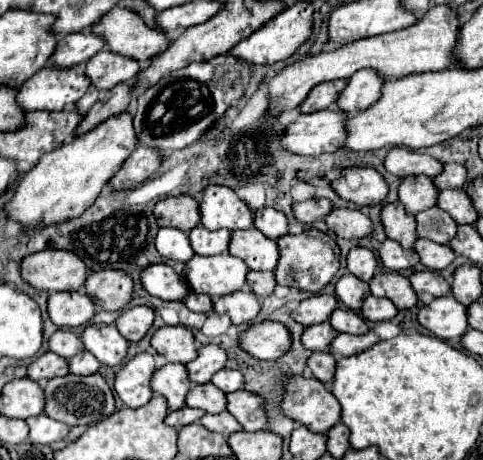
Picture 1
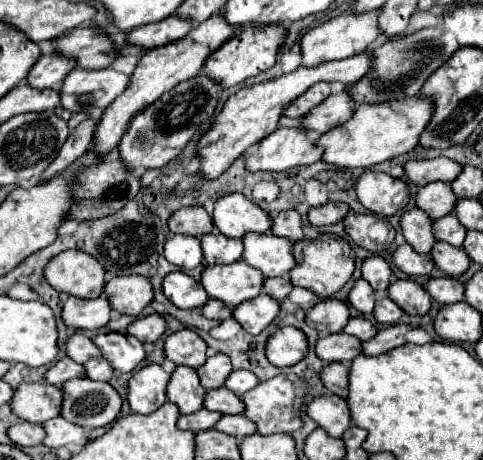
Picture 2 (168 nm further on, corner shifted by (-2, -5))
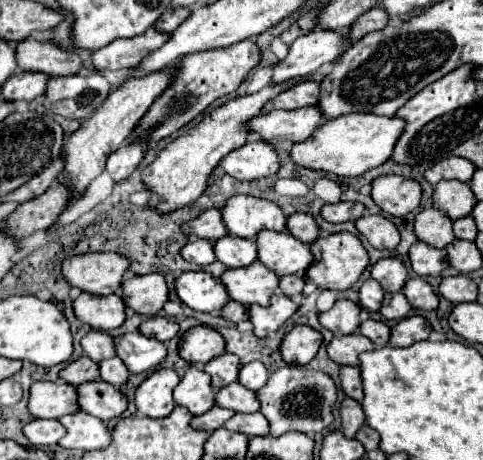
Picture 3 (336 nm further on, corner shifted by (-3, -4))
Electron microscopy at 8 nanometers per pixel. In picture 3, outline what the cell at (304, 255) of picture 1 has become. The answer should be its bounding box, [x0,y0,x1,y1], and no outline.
[306,232,370,290]

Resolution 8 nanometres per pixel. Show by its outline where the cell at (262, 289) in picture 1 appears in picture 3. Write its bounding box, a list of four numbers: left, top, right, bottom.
[280,276,306,298]

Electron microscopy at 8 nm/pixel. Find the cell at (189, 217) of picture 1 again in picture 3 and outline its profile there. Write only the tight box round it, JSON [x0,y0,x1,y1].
[182,208,228,240]

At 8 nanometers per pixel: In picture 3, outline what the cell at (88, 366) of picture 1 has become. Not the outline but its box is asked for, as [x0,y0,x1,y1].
[100,356,130,386]

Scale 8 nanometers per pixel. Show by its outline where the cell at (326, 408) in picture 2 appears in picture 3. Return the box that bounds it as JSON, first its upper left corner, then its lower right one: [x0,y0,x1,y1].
[340,398,366,438]

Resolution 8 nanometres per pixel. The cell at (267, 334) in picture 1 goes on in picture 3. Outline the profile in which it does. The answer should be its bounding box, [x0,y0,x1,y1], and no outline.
[280,326,322,366]

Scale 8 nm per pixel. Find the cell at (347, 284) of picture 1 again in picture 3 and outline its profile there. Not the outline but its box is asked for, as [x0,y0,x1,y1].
[360,280,384,312]

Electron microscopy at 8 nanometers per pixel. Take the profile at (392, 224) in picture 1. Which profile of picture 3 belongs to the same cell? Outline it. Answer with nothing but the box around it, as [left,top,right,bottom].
[414,208,456,248]

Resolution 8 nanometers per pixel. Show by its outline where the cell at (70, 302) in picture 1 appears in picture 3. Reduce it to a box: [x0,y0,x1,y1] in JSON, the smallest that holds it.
[74,292,126,332]

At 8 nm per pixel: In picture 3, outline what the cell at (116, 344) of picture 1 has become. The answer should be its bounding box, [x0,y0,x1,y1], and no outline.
[114,332,168,374]

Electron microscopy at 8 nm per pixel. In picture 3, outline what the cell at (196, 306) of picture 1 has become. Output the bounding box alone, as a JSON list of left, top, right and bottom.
[222,300,248,322]

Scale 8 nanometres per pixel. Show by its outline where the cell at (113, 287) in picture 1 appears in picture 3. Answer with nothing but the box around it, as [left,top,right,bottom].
[122,274,168,316]

